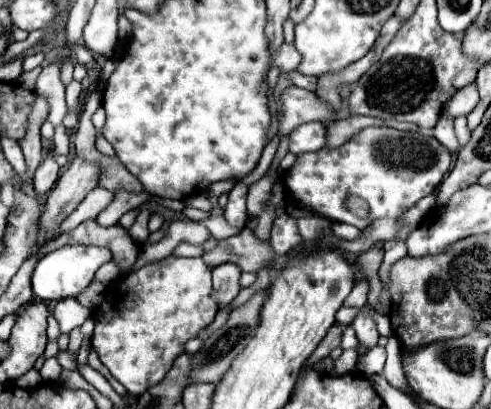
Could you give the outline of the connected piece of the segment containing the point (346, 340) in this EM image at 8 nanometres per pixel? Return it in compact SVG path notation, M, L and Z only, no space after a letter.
M348 327L348 329L344 331L344 335L342 335L342 349L356 349L358 355L364 355L364 353L366 353L366 351L362 351L362 345L358 345L352 327Z

